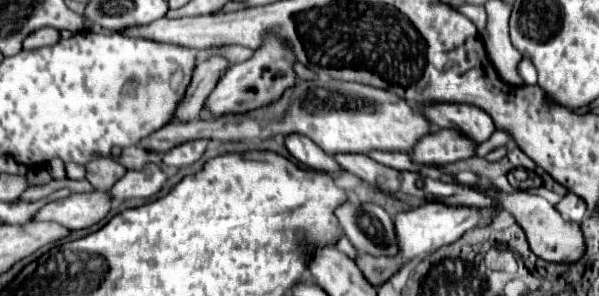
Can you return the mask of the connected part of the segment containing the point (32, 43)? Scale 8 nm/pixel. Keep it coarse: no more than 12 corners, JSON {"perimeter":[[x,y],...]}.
{"perimeter":[[41,27],[27,35],[23,49],[53,45],[59,31]]}

